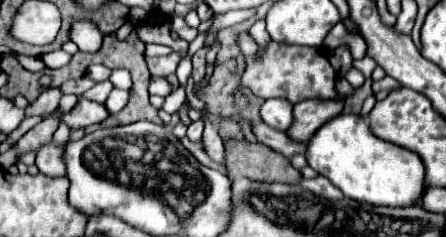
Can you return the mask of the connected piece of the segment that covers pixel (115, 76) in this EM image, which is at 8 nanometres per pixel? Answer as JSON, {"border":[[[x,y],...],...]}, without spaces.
{"border":[[[114,69],[110,73],[110,83],[114,85],[114,89],[130,89],[132,79],[130,79],[130,73],[126,69]]]}

